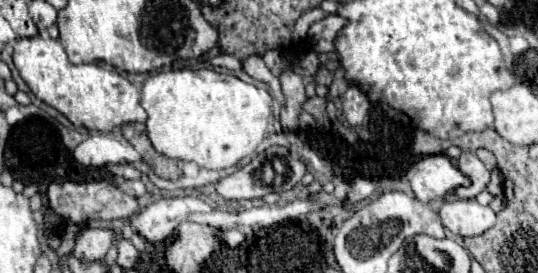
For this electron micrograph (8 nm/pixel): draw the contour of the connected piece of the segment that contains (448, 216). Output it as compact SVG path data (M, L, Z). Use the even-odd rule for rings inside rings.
M446 200L438 214L444 228L460 236L478 236L496 222L492 208L480 206L476 200Z

